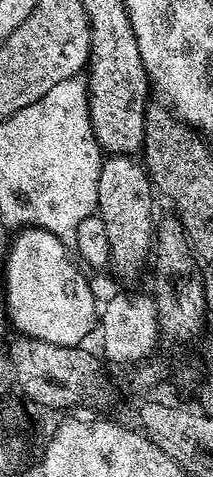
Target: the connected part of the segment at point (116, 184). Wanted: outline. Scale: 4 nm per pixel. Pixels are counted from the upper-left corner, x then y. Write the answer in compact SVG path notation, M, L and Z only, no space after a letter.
M110 153L102 160L98 182L96 214L104 221L106 244L110 247L110 263L118 267L134 267L149 256L156 239L154 195L156 188L149 171L133 154Z

